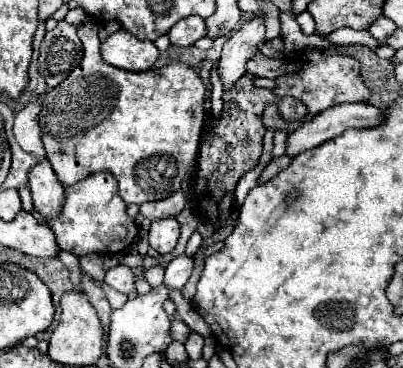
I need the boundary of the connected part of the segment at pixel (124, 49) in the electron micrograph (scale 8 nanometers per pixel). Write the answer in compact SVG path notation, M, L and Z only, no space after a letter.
M117 31L101 43L103 59L125 71L149 71L159 59L159 49L151 41L141 41L127 31Z

